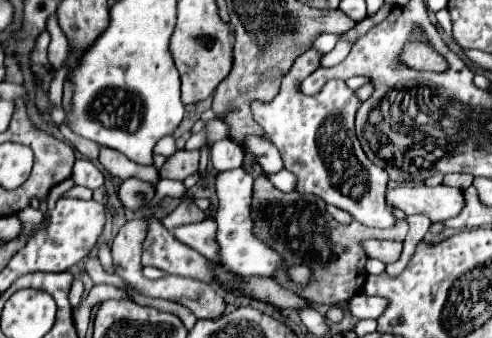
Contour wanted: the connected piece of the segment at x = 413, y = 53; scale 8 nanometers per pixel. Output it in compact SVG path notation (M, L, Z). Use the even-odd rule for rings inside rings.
M415 29L411 43L405 47L403 61L415 69L431 69L431 71L445 69L445 61L439 59L439 55L435 55L435 51L431 51L431 47L421 41L419 29Z

